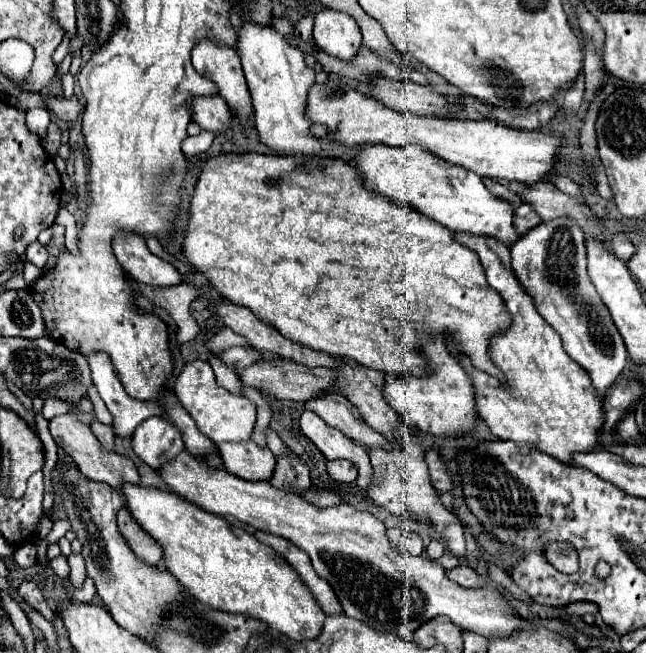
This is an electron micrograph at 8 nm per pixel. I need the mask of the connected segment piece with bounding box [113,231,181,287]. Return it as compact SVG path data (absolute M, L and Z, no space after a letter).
M119 233L113 241L113 253L125 273L137 283L149 287L173 287L181 283L179 271L171 263L153 255L147 249L145 239L137 233Z

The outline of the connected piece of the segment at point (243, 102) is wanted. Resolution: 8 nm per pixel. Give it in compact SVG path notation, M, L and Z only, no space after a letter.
M201 41L193 53L193 67L219 85L219 95L235 111L237 119L245 123L251 113L251 95L237 51L227 45L213 45L213 41Z

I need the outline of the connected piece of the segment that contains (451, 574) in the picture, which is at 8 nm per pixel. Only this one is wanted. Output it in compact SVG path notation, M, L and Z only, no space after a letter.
M457 565L457 567L449 569L445 575L447 575L451 581L455 581L455 583L459 583L459 585L463 585L463 587L479 585L479 575L477 575L471 567L467 567L467 565Z

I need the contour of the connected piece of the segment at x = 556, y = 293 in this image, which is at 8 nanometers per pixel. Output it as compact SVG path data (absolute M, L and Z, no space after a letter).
M569 219L539 223L513 245L511 269L533 299L537 313L561 335L567 355L591 375L593 387L605 395L627 363L627 349L609 317L609 309L605 309L605 303L589 281L583 231Z

